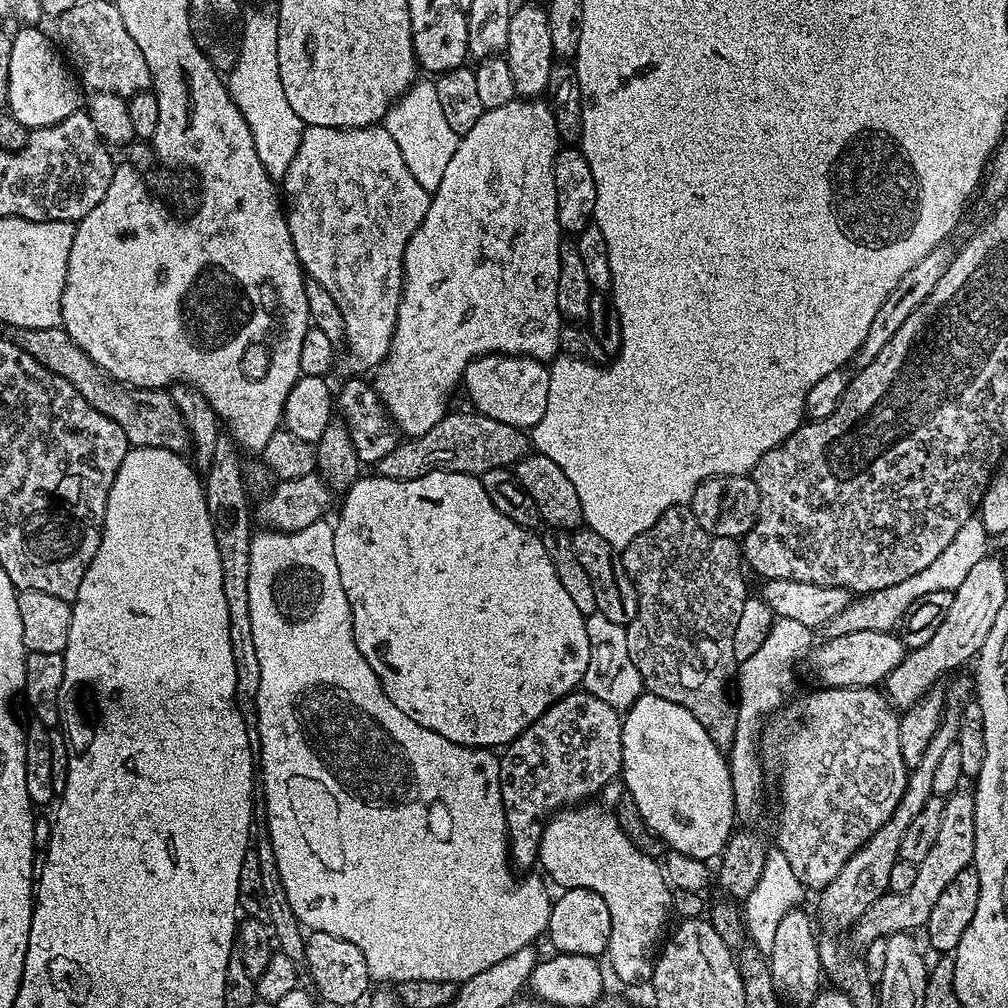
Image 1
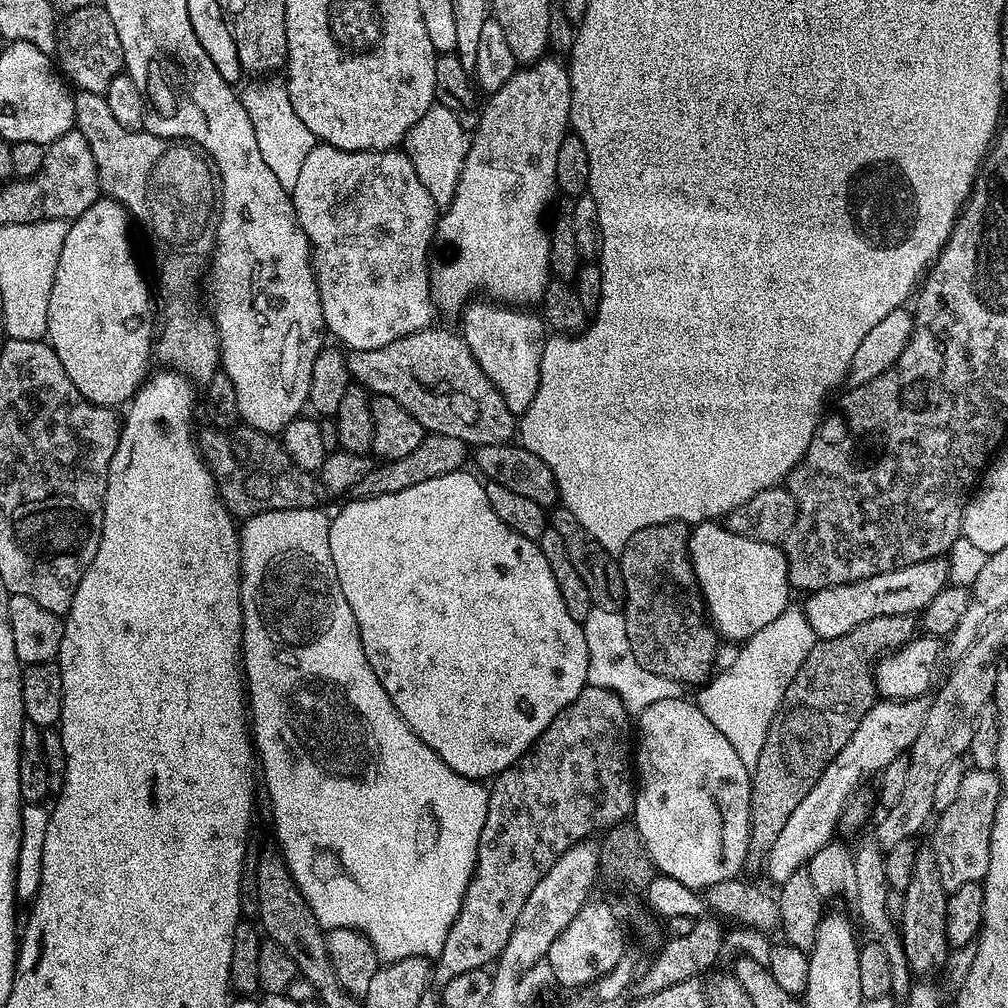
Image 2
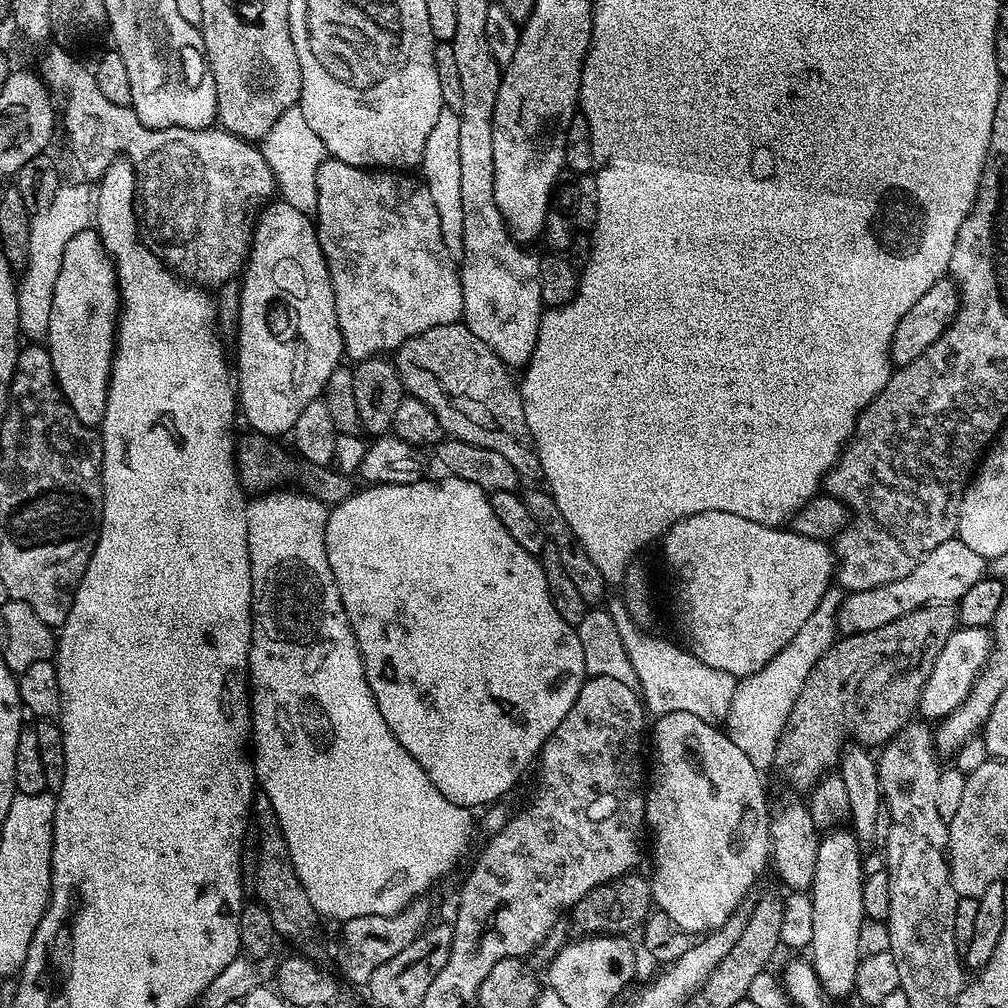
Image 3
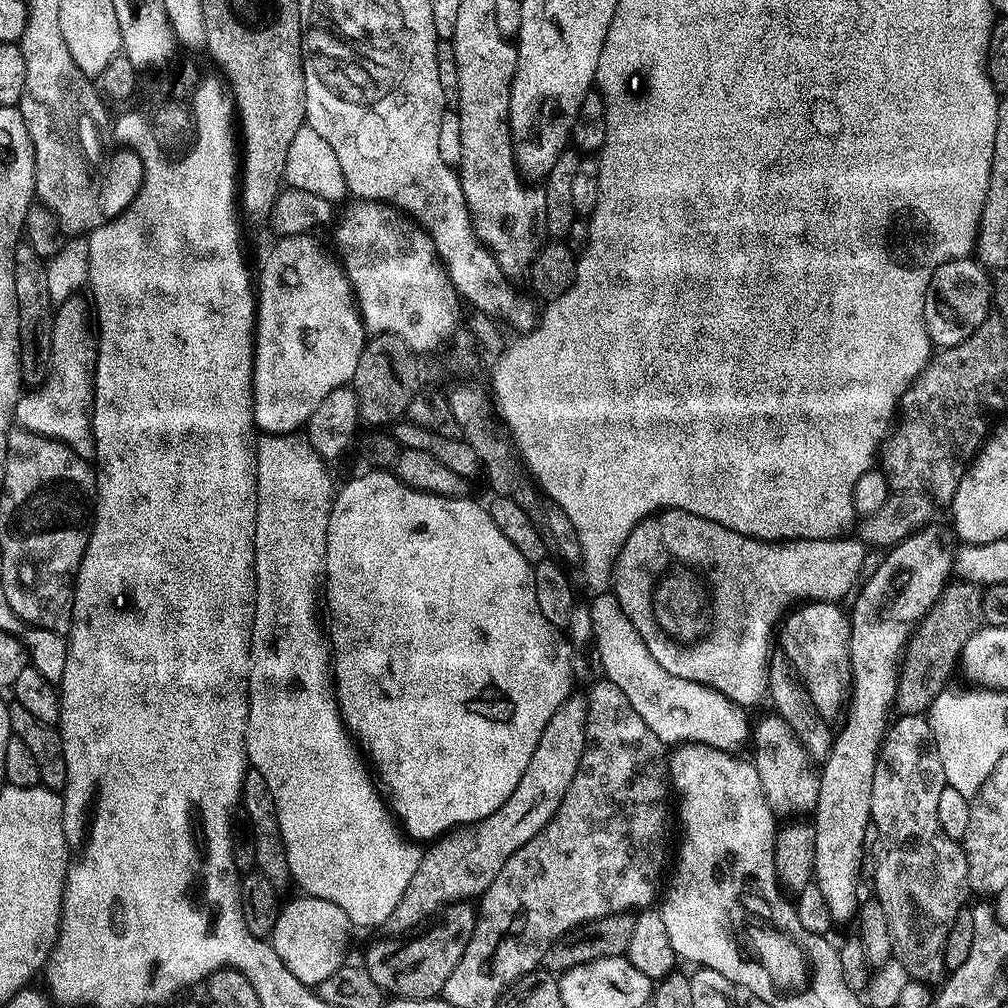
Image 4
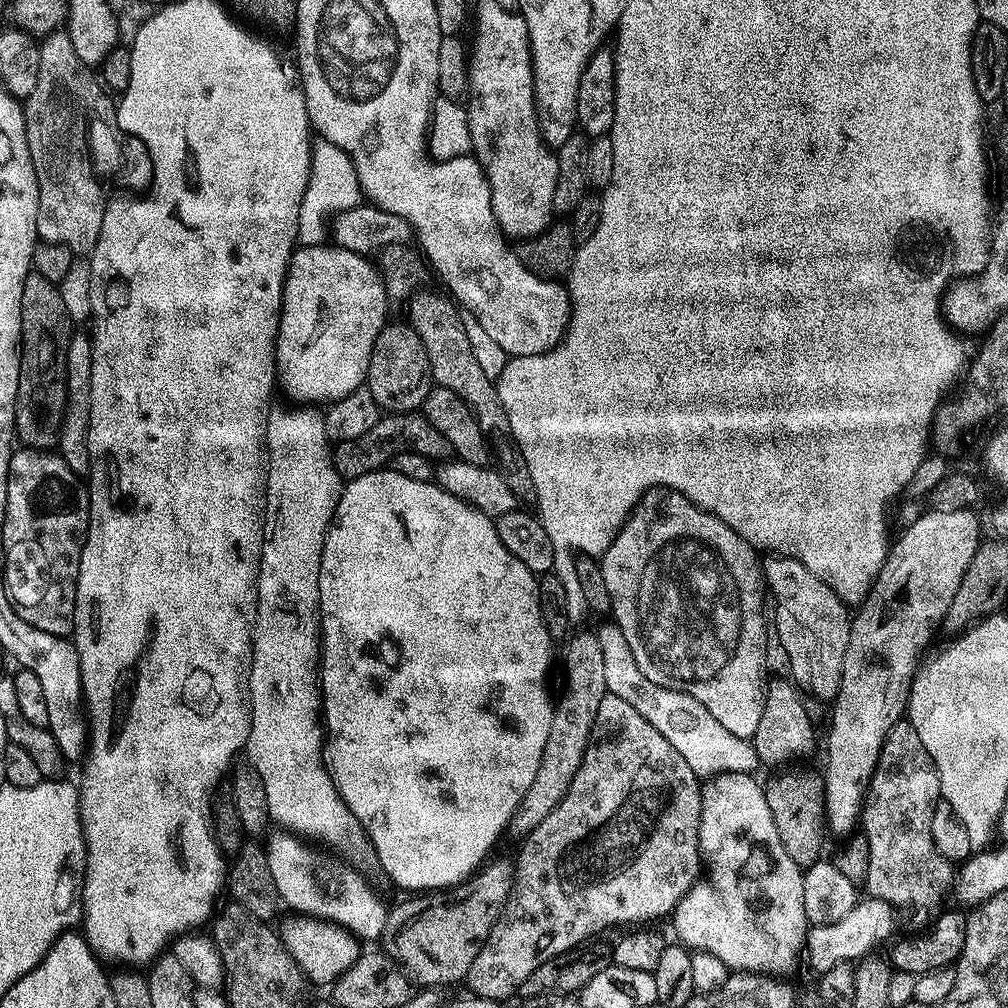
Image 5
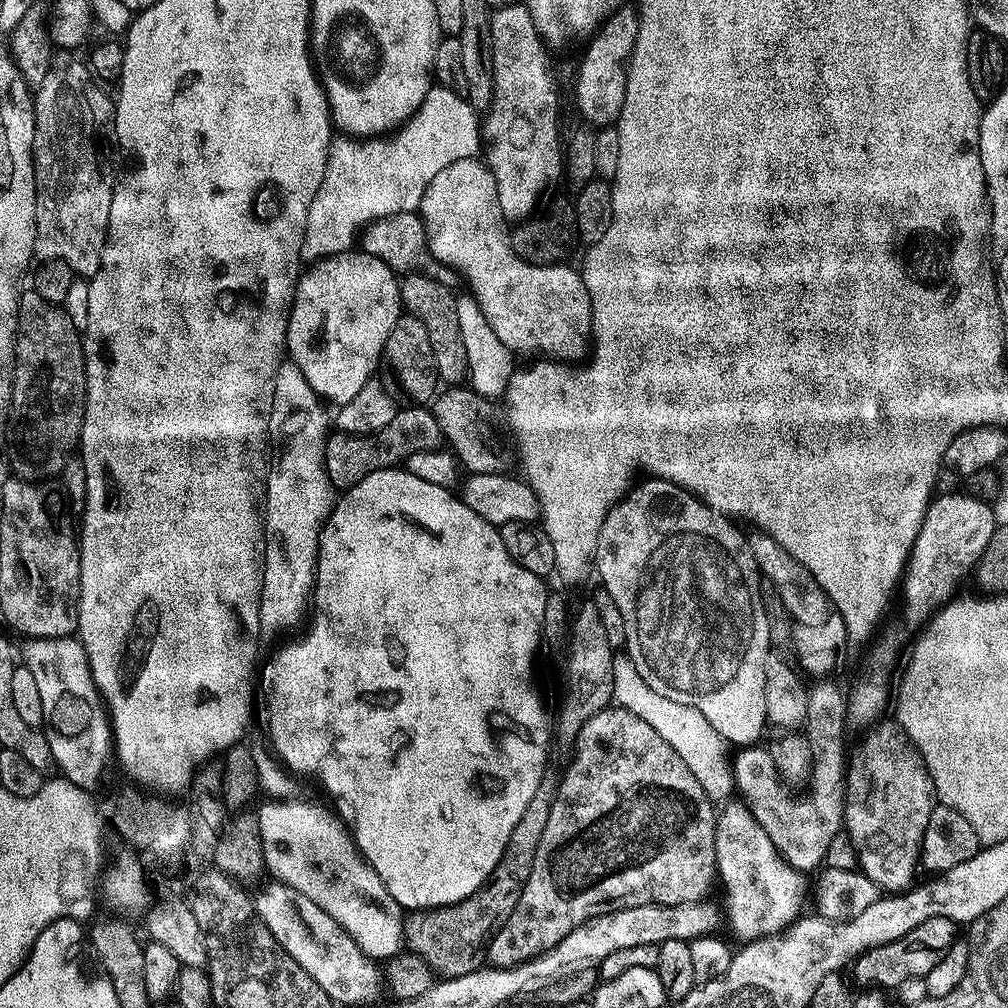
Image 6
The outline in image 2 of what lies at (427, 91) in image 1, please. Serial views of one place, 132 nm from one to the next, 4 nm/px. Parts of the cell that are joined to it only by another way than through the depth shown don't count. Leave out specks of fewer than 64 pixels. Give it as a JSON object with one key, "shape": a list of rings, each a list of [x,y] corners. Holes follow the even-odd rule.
{"shape":[[[435,102],[414,122],[402,145],[414,166],[414,174],[418,174],[418,182],[430,190],[430,198],[434,198],[437,209],[443,210],[450,206],[454,198],[454,190],[458,186],[458,178],[462,174],[462,166],[466,162],[466,154],[470,143],[469,129],[464,128],[446,106]]]}

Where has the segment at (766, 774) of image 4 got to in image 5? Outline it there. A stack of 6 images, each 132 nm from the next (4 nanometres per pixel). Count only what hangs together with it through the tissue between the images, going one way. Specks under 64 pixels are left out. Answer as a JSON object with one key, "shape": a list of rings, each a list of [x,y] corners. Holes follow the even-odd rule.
{"shape":[[[772,678],[767,681],[762,718],[758,721],[758,730],[751,738],[758,758],[765,765],[788,764],[791,760],[800,760],[815,750],[816,732],[812,729],[812,720],[808,717],[808,708],[803,699],[805,697],[801,689],[791,679]]]}

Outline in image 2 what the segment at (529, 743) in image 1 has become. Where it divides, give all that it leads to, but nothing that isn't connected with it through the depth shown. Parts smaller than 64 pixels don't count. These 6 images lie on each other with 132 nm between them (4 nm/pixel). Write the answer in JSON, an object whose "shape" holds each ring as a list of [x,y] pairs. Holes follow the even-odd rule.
{"shape":[[[586,686],[578,694],[576,701],[562,709],[554,718],[554,722],[550,722],[550,726],[546,726],[546,730],[536,739],[535,744],[529,748],[528,753],[522,758],[518,758],[518,762],[514,762],[514,766],[502,770],[491,781],[488,794],[488,809],[486,810],[486,822],[482,826],[482,834],[478,838],[476,868],[472,872],[472,877],[470,878],[466,894],[464,895],[464,901],[460,907],[460,912],[456,915],[455,922],[452,923],[450,930],[446,934],[444,949],[440,951],[439,957],[435,961],[434,976],[437,981],[443,982],[450,978],[458,978],[458,974],[466,974],[466,970],[488,968],[489,965],[496,962],[502,954],[503,948],[511,936],[511,932],[514,930],[514,924],[518,919],[518,914],[522,911],[522,906],[526,904],[526,898],[530,897],[530,892],[534,890],[534,886],[538,885],[542,876],[554,866],[555,860],[579,840],[595,837],[597,834],[613,828],[616,824],[625,823],[625,821],[633,815],[636,807],[637,793],[637,789],[634,787],[634,764],[630,759],[634,752],[634,728],[633,725],[632,728],[628,725],[628,720],[630,720],[630,713],[626,705],[620,701],[618,693],[611,692],[609,689]]]}

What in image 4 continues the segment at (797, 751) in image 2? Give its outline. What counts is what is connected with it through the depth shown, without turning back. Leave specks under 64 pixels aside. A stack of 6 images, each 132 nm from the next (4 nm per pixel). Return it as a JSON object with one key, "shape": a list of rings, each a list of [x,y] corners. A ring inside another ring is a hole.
{"shape":[[[952,582],[945,587],[931,610],[920,619],[904,647],[894,705],[900,716],[919,716],[935,704],[936,697],[945,691],[948,675],[955,668],[957,671],[966,642],[982,627],[983,618],[982,592],[977,585]]]}

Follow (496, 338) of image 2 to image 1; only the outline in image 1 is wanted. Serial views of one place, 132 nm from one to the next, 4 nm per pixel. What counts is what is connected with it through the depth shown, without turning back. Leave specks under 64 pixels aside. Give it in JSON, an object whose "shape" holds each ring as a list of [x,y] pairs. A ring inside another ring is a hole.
{"shape":[[[489,354],[474,358],[466,366],[462,377],[462,388],[468,391],[468,400],[475,411],[486,418],[494,418],[494,422],[506,422],[506,426],[514,426],[531,430],[535,428],[542,414],[546,414],[546,397],[550,394],[549,365],[542,360],[535,360],[532,356],[506,356],[503,354]]]}

